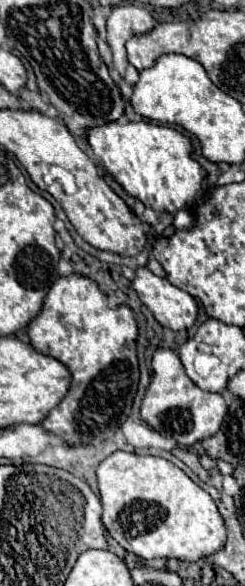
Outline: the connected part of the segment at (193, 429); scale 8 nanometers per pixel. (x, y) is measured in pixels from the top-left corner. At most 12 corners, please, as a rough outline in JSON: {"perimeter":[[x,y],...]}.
{"perimeter":[[154,353],[140,417],[178,447],[214,435],[224,397]]}

